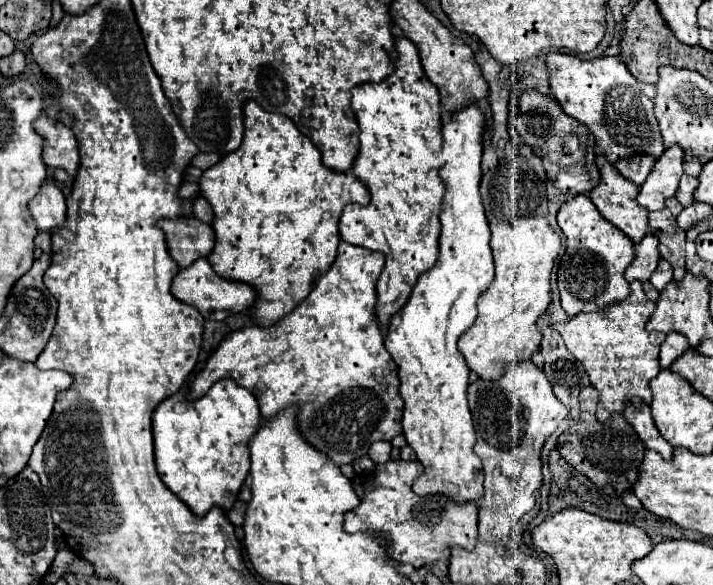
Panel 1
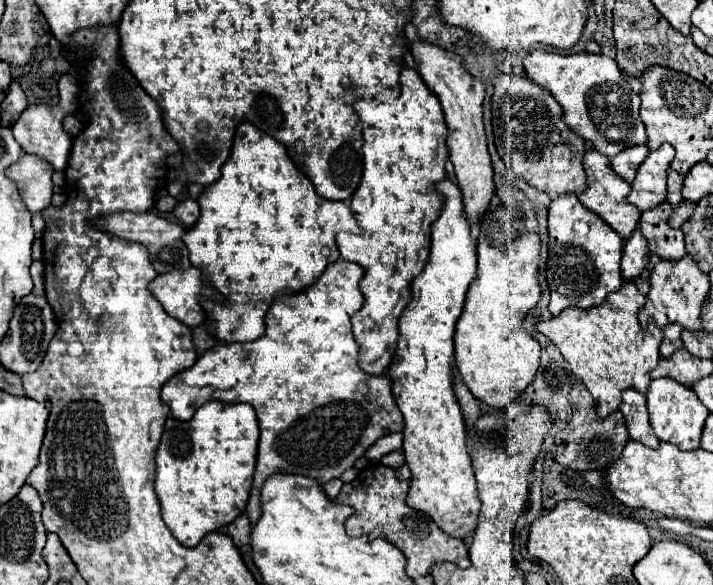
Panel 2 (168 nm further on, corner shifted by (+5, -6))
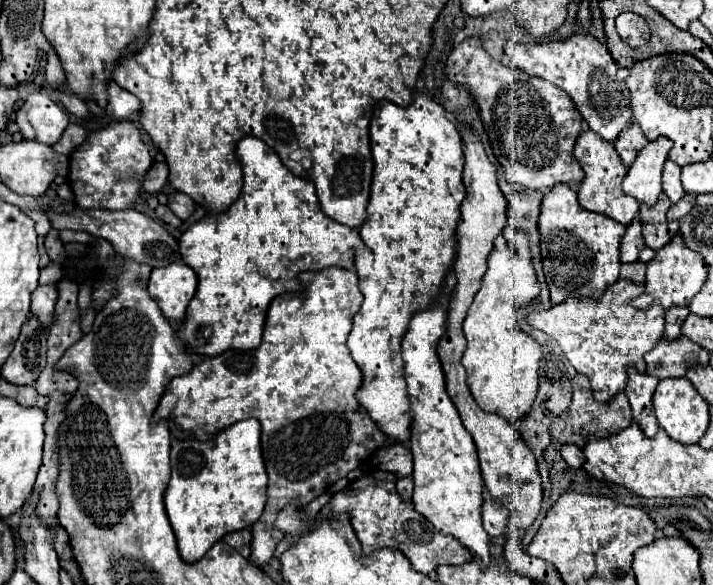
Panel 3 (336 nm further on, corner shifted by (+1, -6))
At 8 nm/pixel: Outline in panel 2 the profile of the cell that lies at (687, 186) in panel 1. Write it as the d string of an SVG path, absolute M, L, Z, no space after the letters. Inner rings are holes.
M668 171L668 203L672 207L678 207L682 203L682 183L684 183L684 177L676 171Z

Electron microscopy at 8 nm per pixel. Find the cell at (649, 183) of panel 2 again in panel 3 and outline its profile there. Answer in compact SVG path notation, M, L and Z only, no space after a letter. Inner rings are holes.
M666 137L648 141L638 153L636 161L628 167L628 173L622 181L622 191L634 197L638 203L654 205L662 193L662 165L668 159L670 149L672 141Z

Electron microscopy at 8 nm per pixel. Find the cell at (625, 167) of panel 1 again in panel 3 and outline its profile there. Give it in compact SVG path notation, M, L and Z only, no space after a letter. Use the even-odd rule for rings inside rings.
M632 123L632 125L628 125L626 129L620 131L620 135L614 141L614 147L616 147L620 159L624 161L624 165L628 167L628 165L634 163L634 157L640 153L640 149L646 143L648 143L648 139L644 137L642 129L636 123Z

